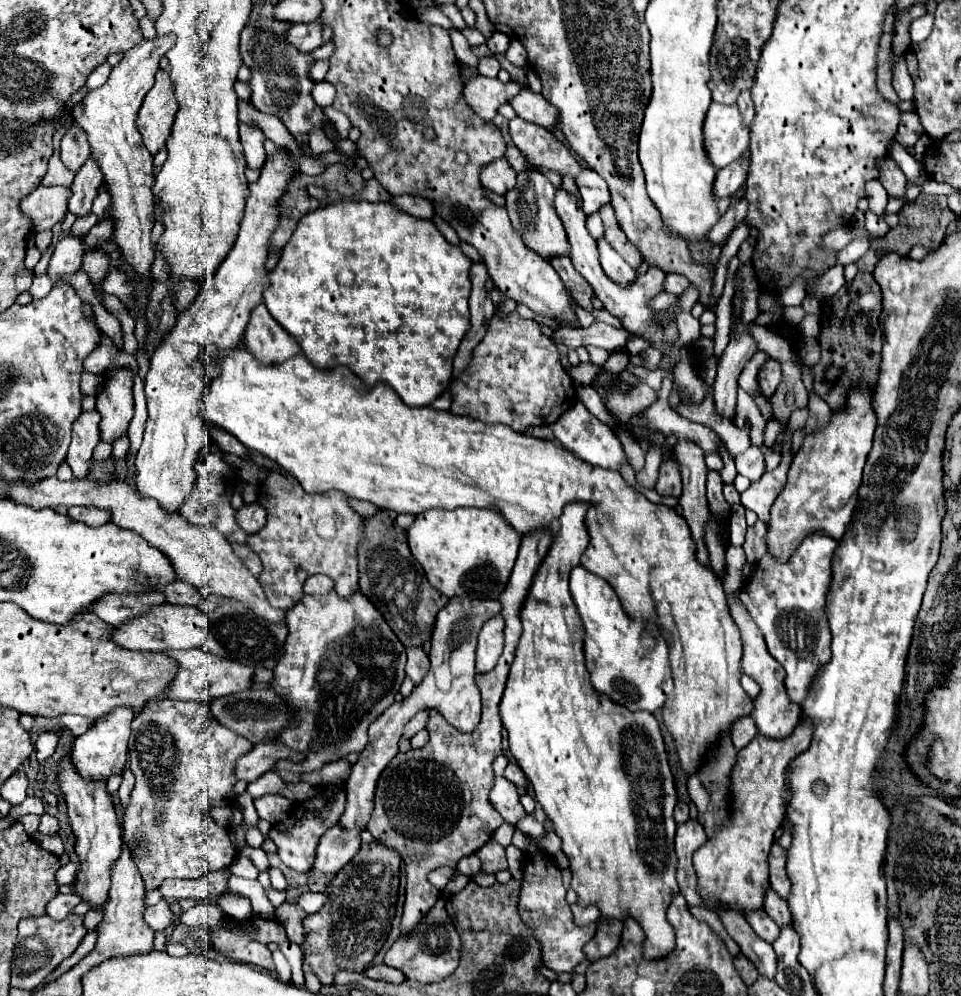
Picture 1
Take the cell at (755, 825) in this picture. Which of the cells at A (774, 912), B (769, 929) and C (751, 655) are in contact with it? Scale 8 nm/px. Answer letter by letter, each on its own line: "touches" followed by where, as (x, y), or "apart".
A: touches (763, 895)
B: touches (752, 909)
C: touches (779, 739)

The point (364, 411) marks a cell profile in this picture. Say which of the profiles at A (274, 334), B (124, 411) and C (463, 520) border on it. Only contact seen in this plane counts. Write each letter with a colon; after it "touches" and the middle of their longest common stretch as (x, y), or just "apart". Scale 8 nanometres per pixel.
A: touches (269, 363)
B: apart
C: touches (475, 507)

